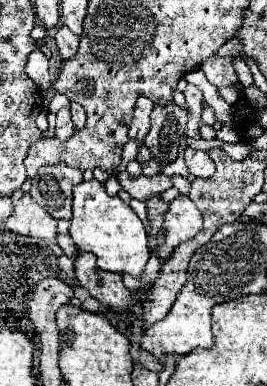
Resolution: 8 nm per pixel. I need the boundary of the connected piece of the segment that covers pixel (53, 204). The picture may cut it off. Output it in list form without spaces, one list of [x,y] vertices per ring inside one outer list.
[[[65,163],[41,167],[33,179],[31,197],[55,219],[71,219],[71,189],[83,181],[83,171]]]

